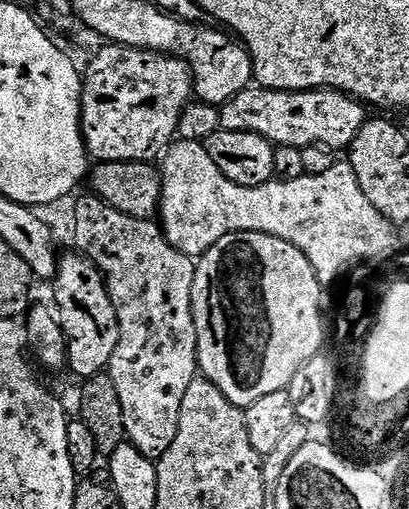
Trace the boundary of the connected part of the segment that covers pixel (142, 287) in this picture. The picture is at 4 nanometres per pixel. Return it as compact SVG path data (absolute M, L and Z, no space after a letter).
M86 193L73 211L73 239L77 242L76 250L86 255L105 278L105 287L119 321L119 345L111 357L107 372L115 381L120 404L123 405L126 440L139 449L143 457L159 460L167 449L171 449L175 433L179 433L183 397L187 397L187 387L199 375L197 325L193 316L194 260L169 244L160 222L131 217L92 193Z

